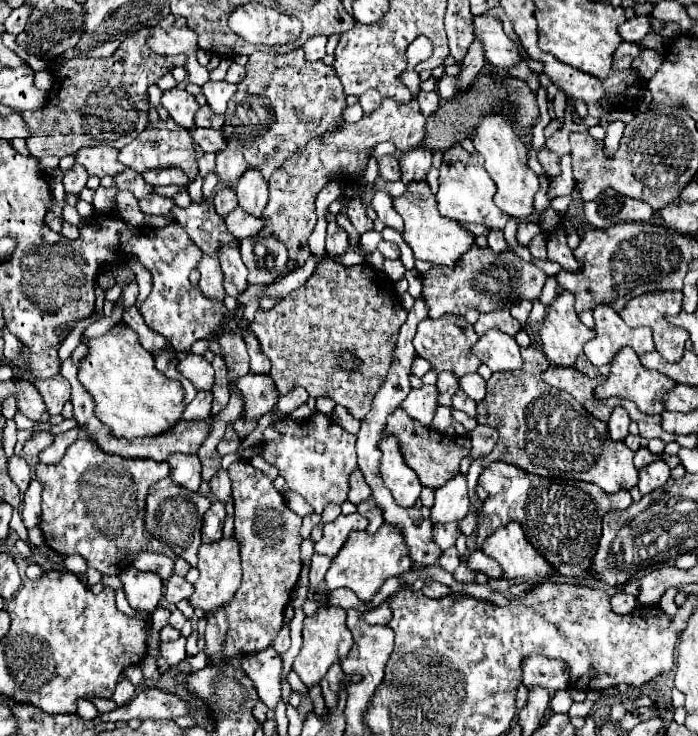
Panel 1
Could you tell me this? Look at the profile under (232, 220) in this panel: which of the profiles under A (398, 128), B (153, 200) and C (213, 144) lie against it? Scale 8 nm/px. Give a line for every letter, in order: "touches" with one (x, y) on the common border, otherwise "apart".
A: touches (263, 224)
B: apart
C: apart

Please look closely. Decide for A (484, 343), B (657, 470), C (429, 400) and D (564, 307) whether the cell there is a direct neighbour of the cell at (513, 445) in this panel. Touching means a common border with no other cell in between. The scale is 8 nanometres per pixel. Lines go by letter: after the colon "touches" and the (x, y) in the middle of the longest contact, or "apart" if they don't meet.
A: touches (516, 369)
B: touches (637, 477)
C: apart
D: touches (544, 354)

